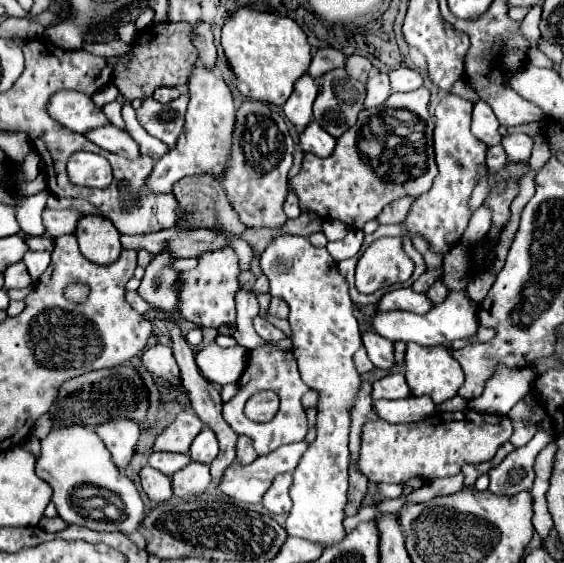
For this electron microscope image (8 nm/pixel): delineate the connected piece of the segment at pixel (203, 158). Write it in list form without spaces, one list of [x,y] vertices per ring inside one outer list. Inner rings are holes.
[[[200,62],[192,72],[188,90],[190,90],[190,104],[186,112],[184,130],[176,146],[170,148],[168,154],[164,154],[154,166],[152,176],[148,178],[148,188],[152,192],[172,192],[172,184],[182,180],[184,176],[208,174],[208,176],[214,176],[216,180],[224,178],[224,170],[230,158],[228,146],[232,140],[232,126],[236,120],[232,92],[218,72],[204,68]]]

